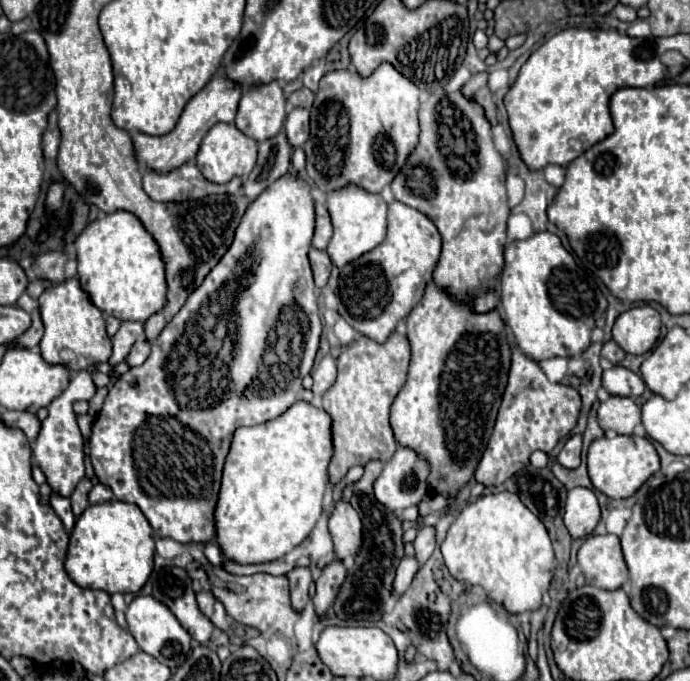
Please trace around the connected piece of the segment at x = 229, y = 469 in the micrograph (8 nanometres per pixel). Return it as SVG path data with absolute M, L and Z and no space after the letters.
M295 402L285 414L271 422L237 428L225 460L215 506L215 538L221 554L237 564L263 564L279 560L299 546L323 514L323 492L331 454L331 416L307 402Z

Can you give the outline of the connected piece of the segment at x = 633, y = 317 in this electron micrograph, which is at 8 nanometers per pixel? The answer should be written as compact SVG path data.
M643 304L625 310L613 326L613 340L627 354L647 354L661 334L661 316L655 308Z

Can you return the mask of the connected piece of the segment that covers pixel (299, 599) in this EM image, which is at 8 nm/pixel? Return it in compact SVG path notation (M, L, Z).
M297 566L291 572L287 572L289 578L289 590L291 590L291 604L295 606L295 610L303 610L309 596L307 590L313 582L311 578L311 568L309 566Z

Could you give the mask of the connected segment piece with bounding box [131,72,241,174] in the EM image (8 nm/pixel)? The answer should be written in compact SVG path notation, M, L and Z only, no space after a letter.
M217 72L211 78L211 82L187 102L177 126L169 134L163 134L163 136L149 136L143 132L131 134L135 152L137 152L137 160L145 162L147 168L151 168L155 172L163 172L163 174L171 172L173 168L181 166L183 162L193 160L197 156L203 136L209 132L211 126L215 126L217 122L233 122L235 120L239 98L241 98L241 88L235 82L223 78L221 72Z

